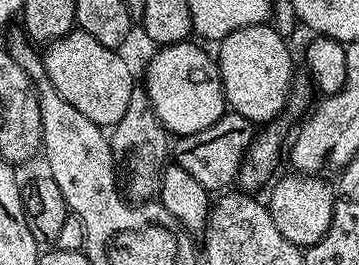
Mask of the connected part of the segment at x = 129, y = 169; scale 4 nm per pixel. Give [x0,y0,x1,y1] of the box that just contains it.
[109,85,169,201]

